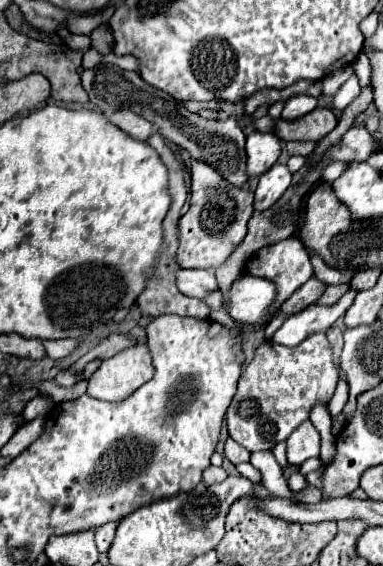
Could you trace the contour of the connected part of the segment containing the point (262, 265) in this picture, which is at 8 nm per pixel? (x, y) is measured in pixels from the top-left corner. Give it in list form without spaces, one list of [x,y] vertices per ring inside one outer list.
[[[290,237],[257,250],[245,262],[245,274],[271,278],[271,282],[275,282],[275,290],[279,290],[279,298],[275,298],[277,314],[281,310],[279,306],[313,276],[313,266],[301,240]]]

